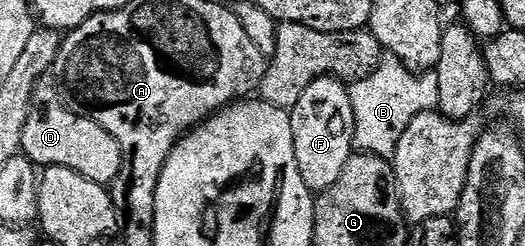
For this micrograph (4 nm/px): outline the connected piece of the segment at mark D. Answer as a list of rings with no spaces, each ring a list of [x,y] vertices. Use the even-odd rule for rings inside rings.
[[[44,87],[36,90],[29,118],[22,129],[20,152],[37,167],[62,165],[106,187],[116,182],[121,170],[121,144],[88,117],[76,117],[61,109],[60,99]]]

